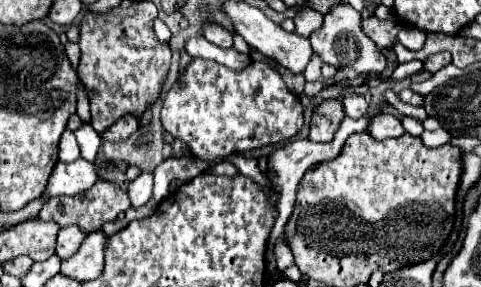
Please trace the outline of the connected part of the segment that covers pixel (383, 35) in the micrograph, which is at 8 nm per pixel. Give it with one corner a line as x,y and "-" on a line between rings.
370,16
362,20
364,32
380,46
380,48
394,48
398,40
398,32
402,24
398,20
378,20
376,16

